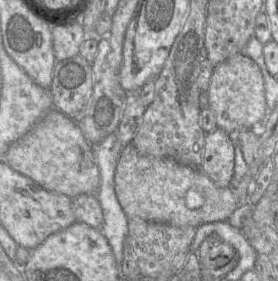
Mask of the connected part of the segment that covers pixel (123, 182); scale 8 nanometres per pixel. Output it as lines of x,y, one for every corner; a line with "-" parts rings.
132,144
120,153
114,182
118,202
128,220
197,228
205,223
227,221
240,206
231,187
219,187
200,168
183,165
170,158
141,155

